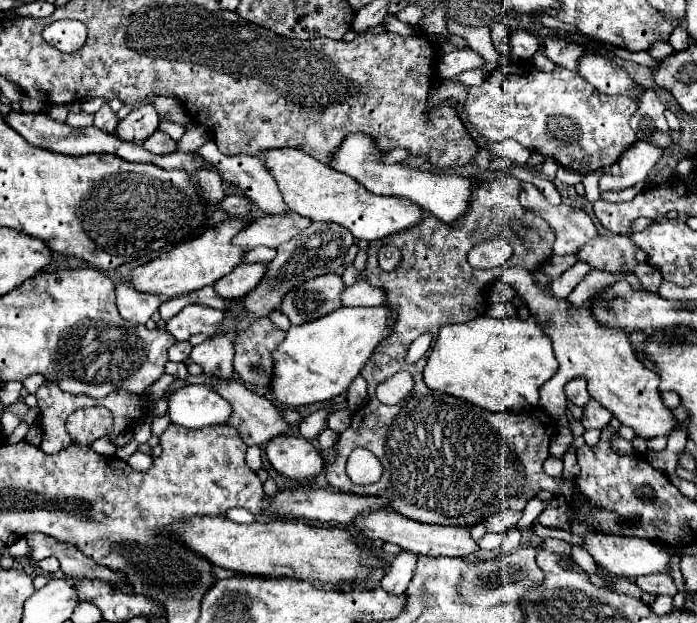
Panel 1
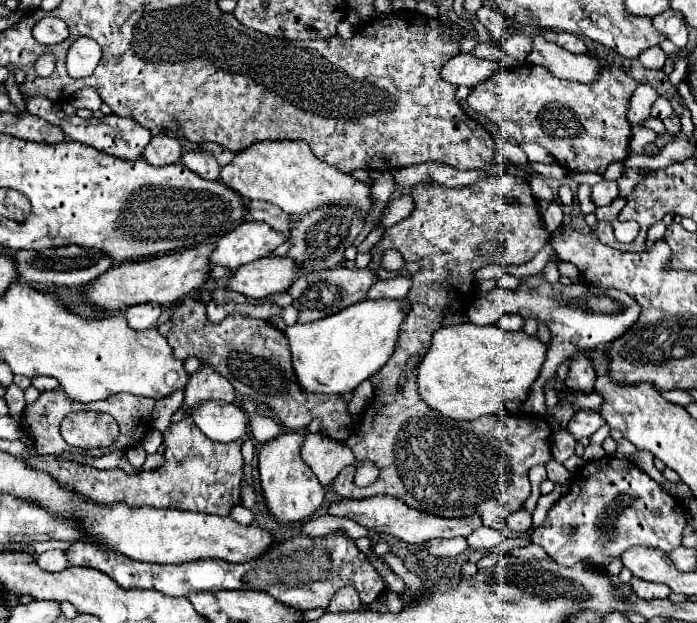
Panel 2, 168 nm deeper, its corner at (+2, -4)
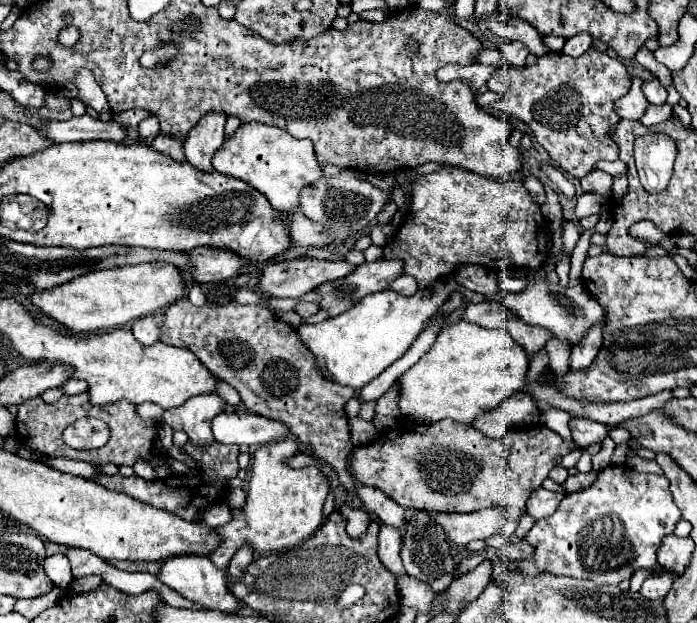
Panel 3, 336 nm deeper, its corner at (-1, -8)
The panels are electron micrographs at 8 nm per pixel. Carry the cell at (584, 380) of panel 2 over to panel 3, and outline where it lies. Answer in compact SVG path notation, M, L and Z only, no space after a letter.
M596 324L588 330L588 334L584 334L580 344L572 346L570 368L572 370L586 370L592 364L592 360L596 358L600 346L602 346L602 324Z

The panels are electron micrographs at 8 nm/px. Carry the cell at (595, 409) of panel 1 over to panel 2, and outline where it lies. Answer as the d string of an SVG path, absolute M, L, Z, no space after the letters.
M579 410L571 422L569 422L569 432L579 440L579 438L589 438L593 432L597 432L605 424L603 416L595 410Z

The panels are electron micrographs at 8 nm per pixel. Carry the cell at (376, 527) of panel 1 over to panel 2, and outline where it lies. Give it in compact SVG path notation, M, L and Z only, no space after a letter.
M451 538L451 540L437 540L437 542L425 542L423 548L431 556L459 556L463 554L469 546L465 538Z

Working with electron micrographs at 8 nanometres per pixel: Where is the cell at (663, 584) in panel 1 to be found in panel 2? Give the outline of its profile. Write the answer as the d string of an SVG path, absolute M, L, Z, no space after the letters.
M633 578L631 586L637 592L637 596L641 596L645 600L667 598L671 594L671 590L665 584L653 584L653 582L645 582L645 580L639 580L639 578Z

